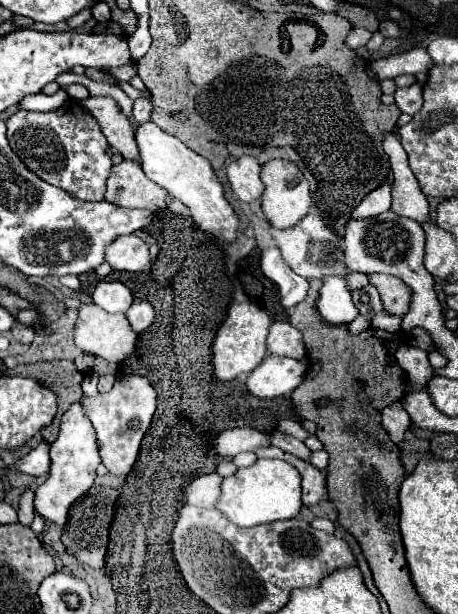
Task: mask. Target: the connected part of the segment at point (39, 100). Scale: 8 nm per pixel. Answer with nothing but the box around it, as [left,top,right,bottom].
[17,88,67,112]

